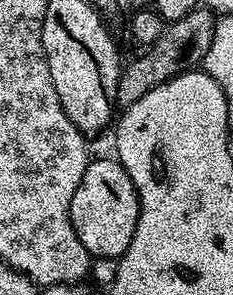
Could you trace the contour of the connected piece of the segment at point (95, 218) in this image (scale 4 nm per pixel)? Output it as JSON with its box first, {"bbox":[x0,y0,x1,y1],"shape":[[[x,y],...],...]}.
{"bbox":[70,156,138,259],"shape":[[[113,156],[91,160],[87,165],[84,179],[80,179],[76,195],[72,195],[70,222],[91,258],[117,259],[128,251],[128,243],[132,243],[138,222],[138,193],[132,179],[128,179],[128,171],[124,171],[122,164]]]}

